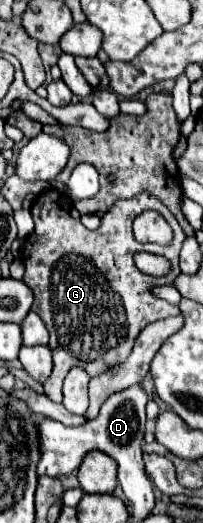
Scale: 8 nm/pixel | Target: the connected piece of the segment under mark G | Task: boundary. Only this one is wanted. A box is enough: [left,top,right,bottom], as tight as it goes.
[20,188,186,402]

